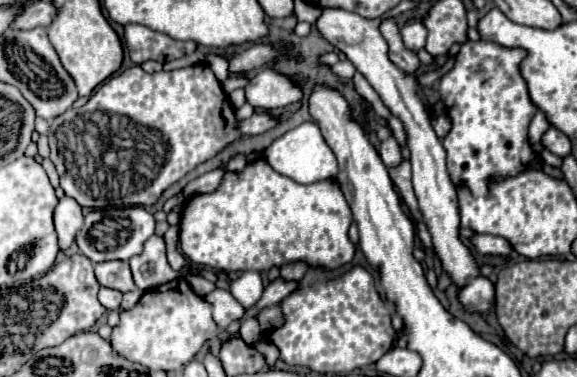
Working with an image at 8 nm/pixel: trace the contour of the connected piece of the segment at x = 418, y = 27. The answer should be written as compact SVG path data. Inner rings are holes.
M420 19L408 21L406 27L402 27L400 35L402 35L402 41L404 41L406 49L410 49L414 53L418 53L426 43L426 27L422 25Z

